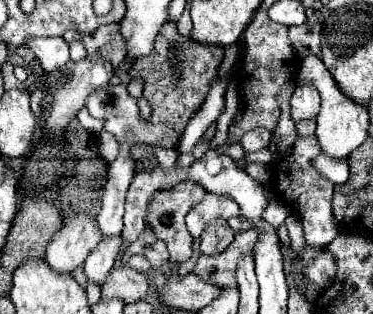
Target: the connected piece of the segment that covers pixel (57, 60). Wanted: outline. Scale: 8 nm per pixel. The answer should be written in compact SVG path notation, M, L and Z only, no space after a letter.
M63 37L31 39L31 41L27 41L27 47L35 53L41 67L47 73L55 73L55 71L63 69L63 65L69 61L69 45Z

